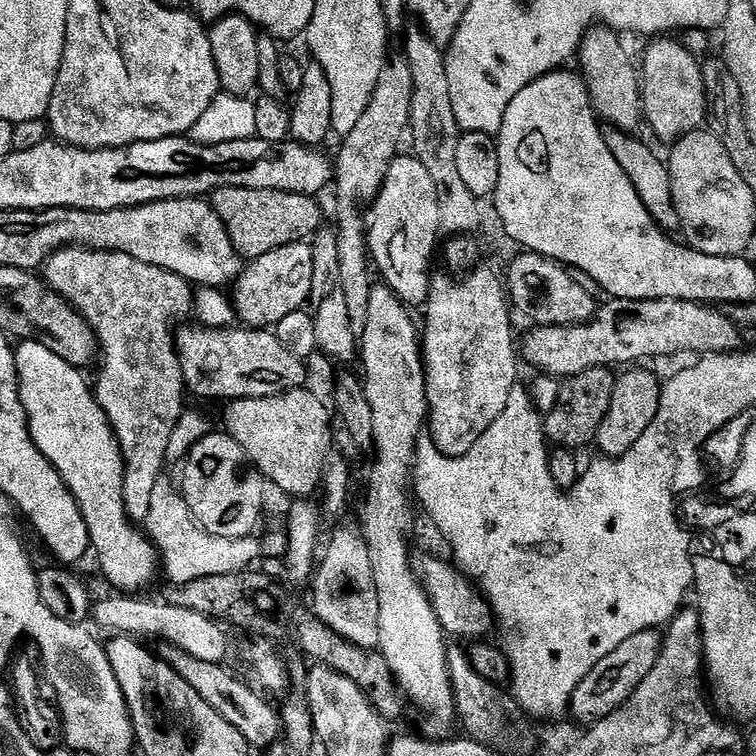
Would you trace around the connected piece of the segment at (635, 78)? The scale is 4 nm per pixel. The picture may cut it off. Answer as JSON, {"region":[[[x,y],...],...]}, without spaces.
{"region":[[[593,26],[580,42],[578,61],[579,75],[583,76],[588,88],[588,97],[597,117],[608,128],[616,128],[619,132],[635,133],[636,127],[644,120],[642,107],[642,76],[634,66],[625,59],[619,41],[620,33],[612,28]]]}

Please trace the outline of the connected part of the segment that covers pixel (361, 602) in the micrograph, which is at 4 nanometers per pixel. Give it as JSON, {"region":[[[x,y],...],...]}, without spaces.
{"region":[[[340,528],[332,541],[323,549],[322,559],[311,577],[311,611],[334,634],[348,640],[354,646],[376,650],[378,638],[378,590],[374,586],[374,570],[370,566],[370,550],[363,535],[352,528]]]}

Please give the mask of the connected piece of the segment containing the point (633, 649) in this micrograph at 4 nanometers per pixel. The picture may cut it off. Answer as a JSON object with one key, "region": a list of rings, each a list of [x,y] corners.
{"region":[[[659,631],[639,632],[634,634],[634,638],[626,638],[626,642],[622,642],[622,646],[614,650],[614,654],[606,654],[606,658],[602,658],[602,662],[598,662],[598,666],[594,666],[594,670],[590,670],[586,678],[582,678],[578,690],[574,690],[571,719],[576,719],[583,726],[591,726],[614,714],[614,710],[621,708],[630,698],[630,694],[634,694],[638,686],[642,686],[642,678],[646,678],[646,674],[654,670],[661,643],[662,636]]]}

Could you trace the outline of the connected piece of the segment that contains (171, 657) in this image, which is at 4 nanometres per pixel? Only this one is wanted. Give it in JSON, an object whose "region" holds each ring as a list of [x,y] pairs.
{"region":[[[161,643],[158,648],[158,655],[178,675],[186,678],[186,682],[190,682],[190,686],[194,686],[194,691],[211,708],[218,710],[218,714],[222,714],[222,718],[226,718],[226,722],[230,722],[230,726],[234,726],[234,730],[238,730],[238,734],[242,734],[242,738],[246,738],[249,749],[267,750],[281,739],[282,725],[277,705],[275,703],[272,705],[270,701],[263,700],[263,698],[268,698],[261,695],[255,687],[252,689],[250,685],[239,680],[228,669],[228,666],[214,662],[202,662],[202,658],[194,658],[192,654],[186,654],[186,650],[176,648],[173,644]]]}

